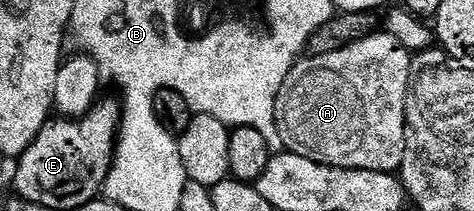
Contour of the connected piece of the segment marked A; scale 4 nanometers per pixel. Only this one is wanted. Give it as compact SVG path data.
M379 30L374 35L356 42L352 46L344 46L344 50L336 50L336 54L307 55L305 58L299 59L294 69L288 74L288 78L284 78L284 86L280 90L274 111L283 149L300 158L308 158L312 162L320 162L324 166L332 166L333 168L397 173L402 167L402 159L406 149L406 91L410 89L411 59L412 53L404 46L400 46L400 42L396 42L396 38L392 38L385 30Z

